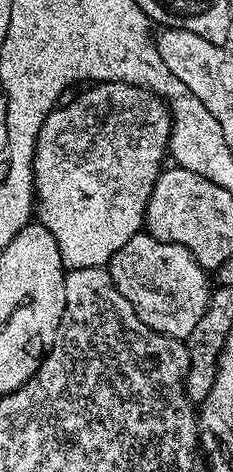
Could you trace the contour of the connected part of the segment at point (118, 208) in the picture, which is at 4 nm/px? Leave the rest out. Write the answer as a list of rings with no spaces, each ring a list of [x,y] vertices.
[[[98,82],[87,88],[90,89],[87,92],[80,93],[75,100],[68,101],[69,99],[67,99],[65,102],[59,103],[50,111],[48,118],[44,118],[44,126],[40,126],[40,134],[36,138],[36,150],[34,151],[36,220],[37,223],[43,224],[50,231],[52,238],[56,238],[56,246],[60,250],[62,267],[67,270],[71,268],[106,268],[112,254],[116,254],[116,250],[120,250],[120,246],[124,246],[124,242],[128,242],[128,238],[132,238],[137,232],[143,231],[148,198],[152,194],[152,186],[156,182],[158,173],[164,167],[164,161],[167,159],[170,146],[172,117],[166,101],[161,96],[131,84]]]

